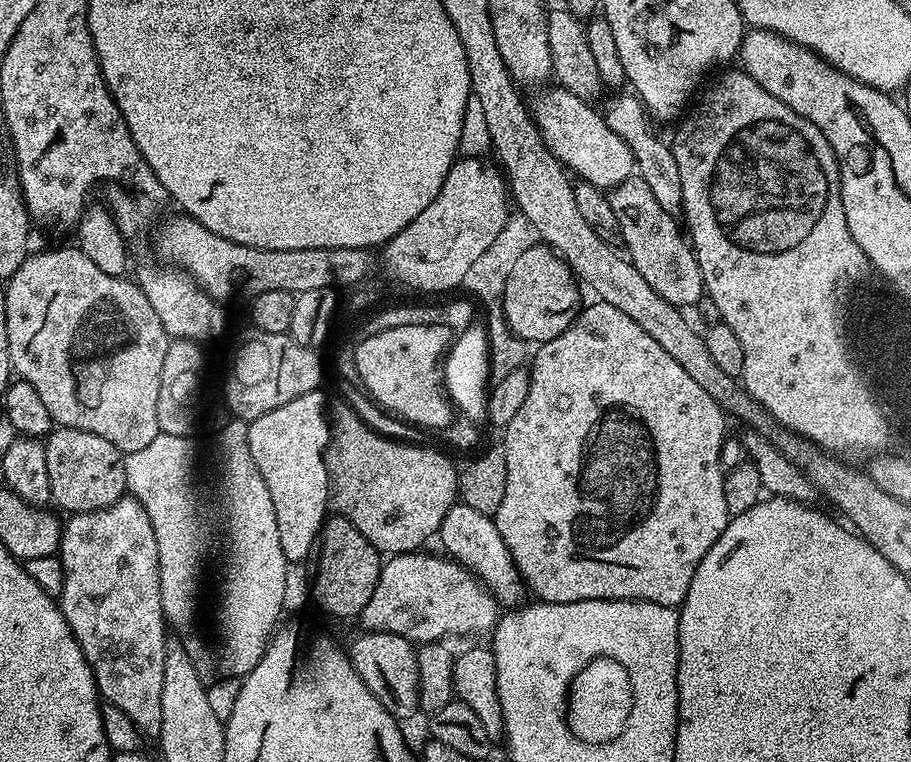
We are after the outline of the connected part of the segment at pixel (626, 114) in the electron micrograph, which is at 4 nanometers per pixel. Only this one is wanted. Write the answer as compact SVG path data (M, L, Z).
M622 93L612 95L614 97L605 104L604 108L602 107L603 118L610 126L610 130L630 146L637 173L641 180L646 182L646 186L653 191L654 198L657 199L662 210L675 216L679 215L683 207L682 178L679 177L678 162L674 159L672 149L665 141L663 143L656 138L650 130L648 112L643 101L633 93Z

